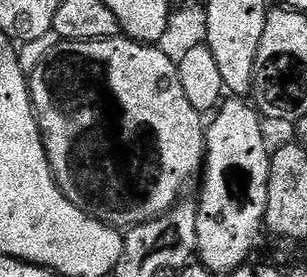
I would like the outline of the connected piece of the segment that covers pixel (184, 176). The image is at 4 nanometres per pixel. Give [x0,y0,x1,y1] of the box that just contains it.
[28,35,205,227]

